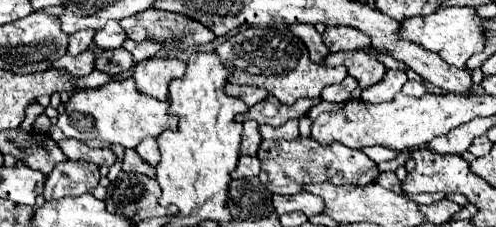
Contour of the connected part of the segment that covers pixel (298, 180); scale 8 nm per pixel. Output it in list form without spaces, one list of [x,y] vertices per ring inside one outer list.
[[[297,138],[297,140],[263,140],[257,152],[261,162],[259,180],[273,194],[299,194],[305,184],[371,184],[377,178],[377,164],[367,158],[361,150],[353,150],[341,146],[339,142],[331,142],[327,146],[319,144],[315,138]]]

